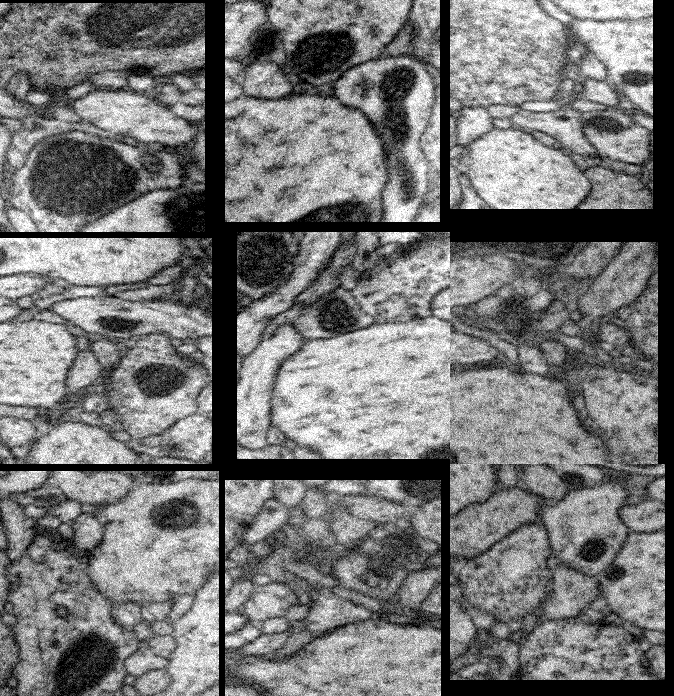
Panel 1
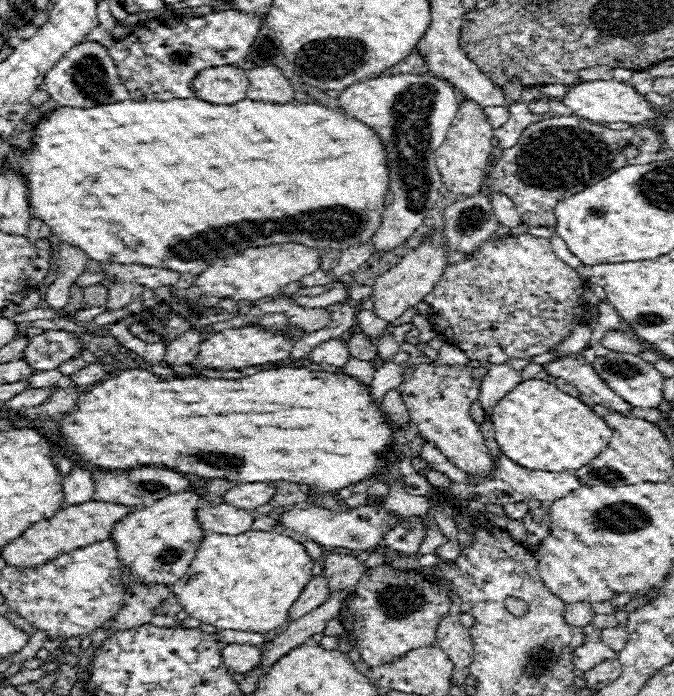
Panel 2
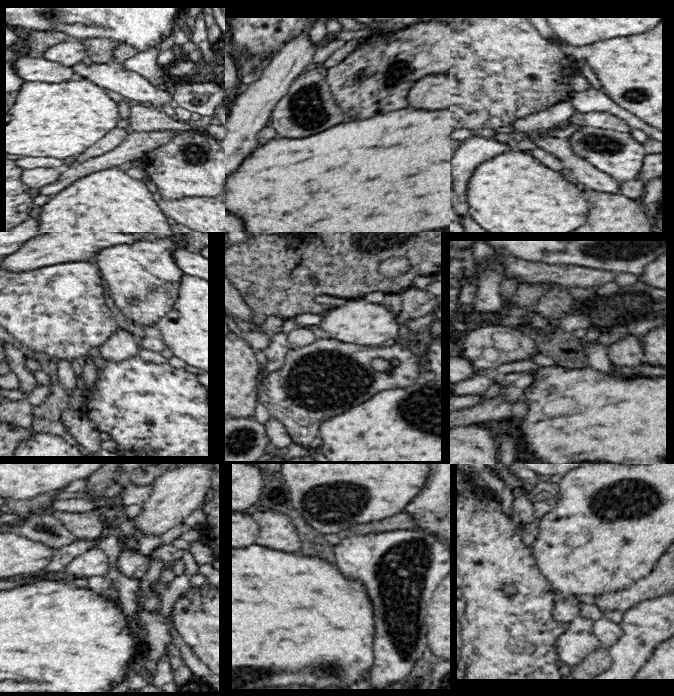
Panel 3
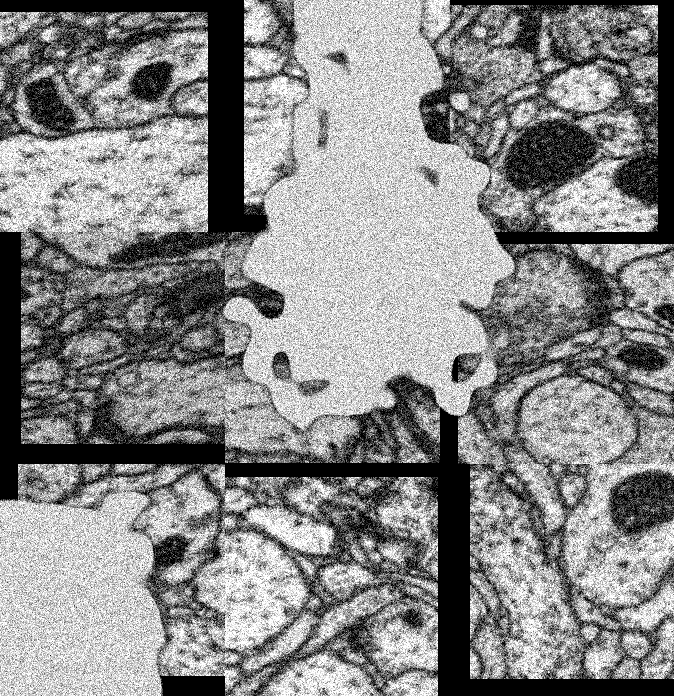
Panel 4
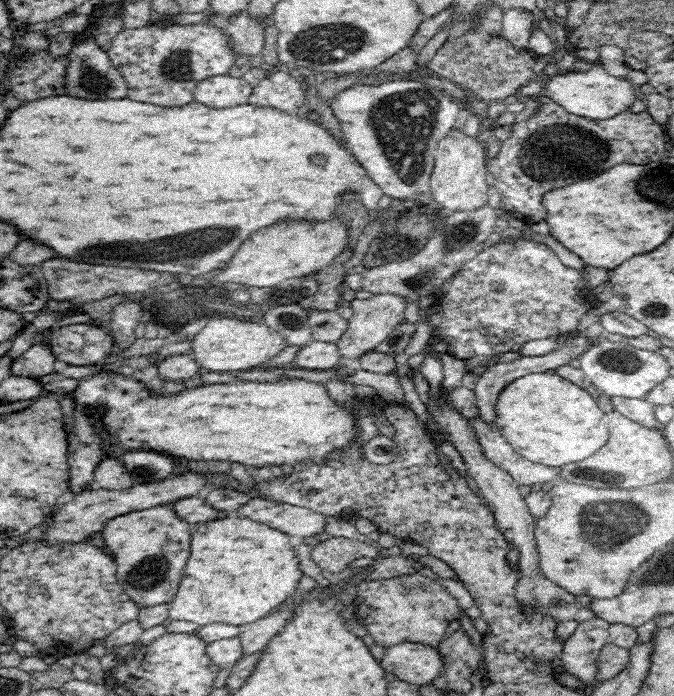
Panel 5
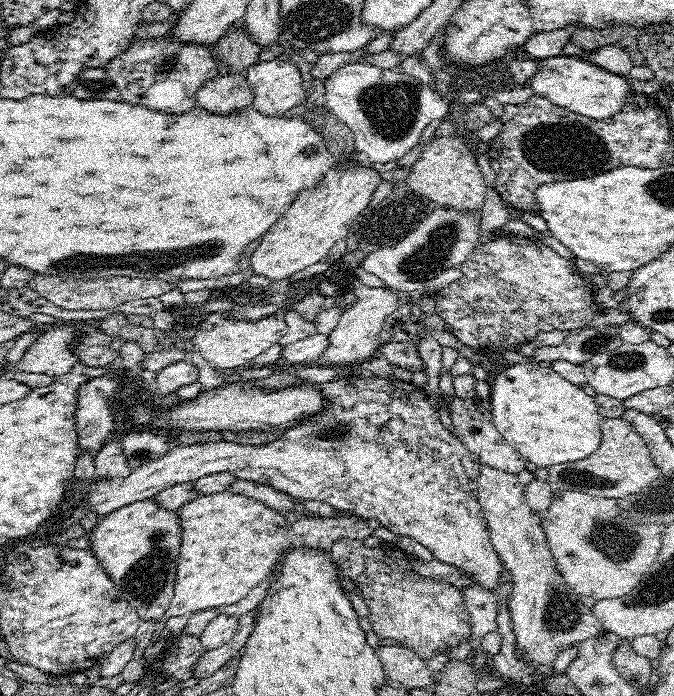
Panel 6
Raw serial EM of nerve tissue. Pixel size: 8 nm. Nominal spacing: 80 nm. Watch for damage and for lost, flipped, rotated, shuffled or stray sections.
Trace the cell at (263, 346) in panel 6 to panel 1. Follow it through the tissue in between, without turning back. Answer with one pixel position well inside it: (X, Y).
(452, 349)

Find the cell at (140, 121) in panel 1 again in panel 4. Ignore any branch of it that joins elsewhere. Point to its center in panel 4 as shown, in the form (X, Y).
(582, 87)

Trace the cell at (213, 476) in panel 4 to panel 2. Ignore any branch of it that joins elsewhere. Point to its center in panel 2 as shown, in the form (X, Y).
(225, 519)

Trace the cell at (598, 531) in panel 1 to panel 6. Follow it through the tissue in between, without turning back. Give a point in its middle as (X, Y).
(143, 547)

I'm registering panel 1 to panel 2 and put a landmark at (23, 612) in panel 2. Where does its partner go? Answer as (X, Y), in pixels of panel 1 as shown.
(467, 598)

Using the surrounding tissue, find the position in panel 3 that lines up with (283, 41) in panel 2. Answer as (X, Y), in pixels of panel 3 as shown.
(293, 488)

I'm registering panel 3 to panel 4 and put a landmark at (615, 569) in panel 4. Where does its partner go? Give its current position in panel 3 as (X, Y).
(591, 559)

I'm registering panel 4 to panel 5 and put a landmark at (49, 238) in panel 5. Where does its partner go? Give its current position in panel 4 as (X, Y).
(67, 250)

